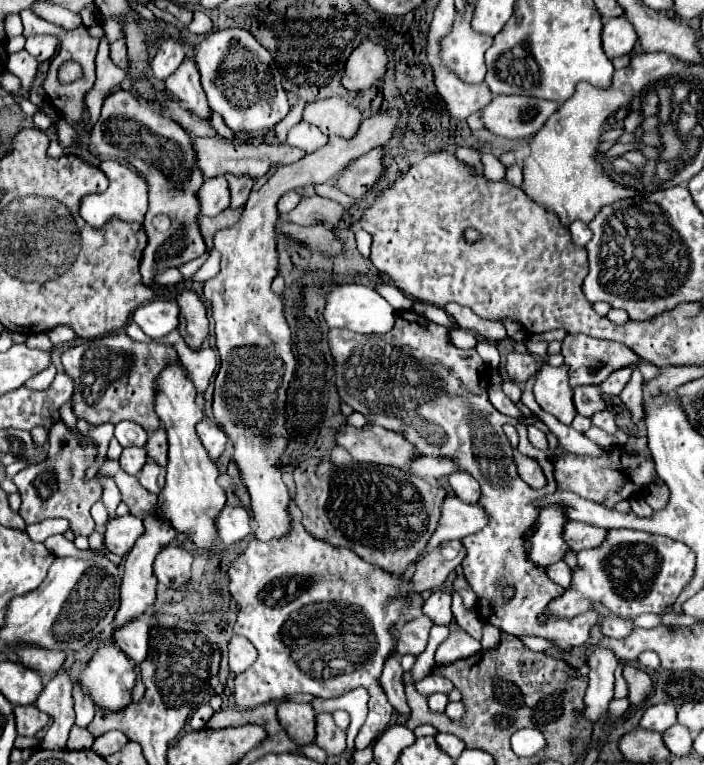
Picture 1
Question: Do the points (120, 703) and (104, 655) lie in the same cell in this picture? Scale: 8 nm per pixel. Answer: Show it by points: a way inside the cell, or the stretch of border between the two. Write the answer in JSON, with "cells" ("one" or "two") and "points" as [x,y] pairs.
{"cells":"one","points":[[111,691]]}

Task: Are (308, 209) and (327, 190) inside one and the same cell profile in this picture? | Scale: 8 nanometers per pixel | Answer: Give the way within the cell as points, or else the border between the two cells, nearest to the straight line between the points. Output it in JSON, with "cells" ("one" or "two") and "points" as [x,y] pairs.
{"cells":"two","points":[[317,195],[334,200],[335,202],[341,204],[341,206],[344,206],[344,209],[348,210]]}

